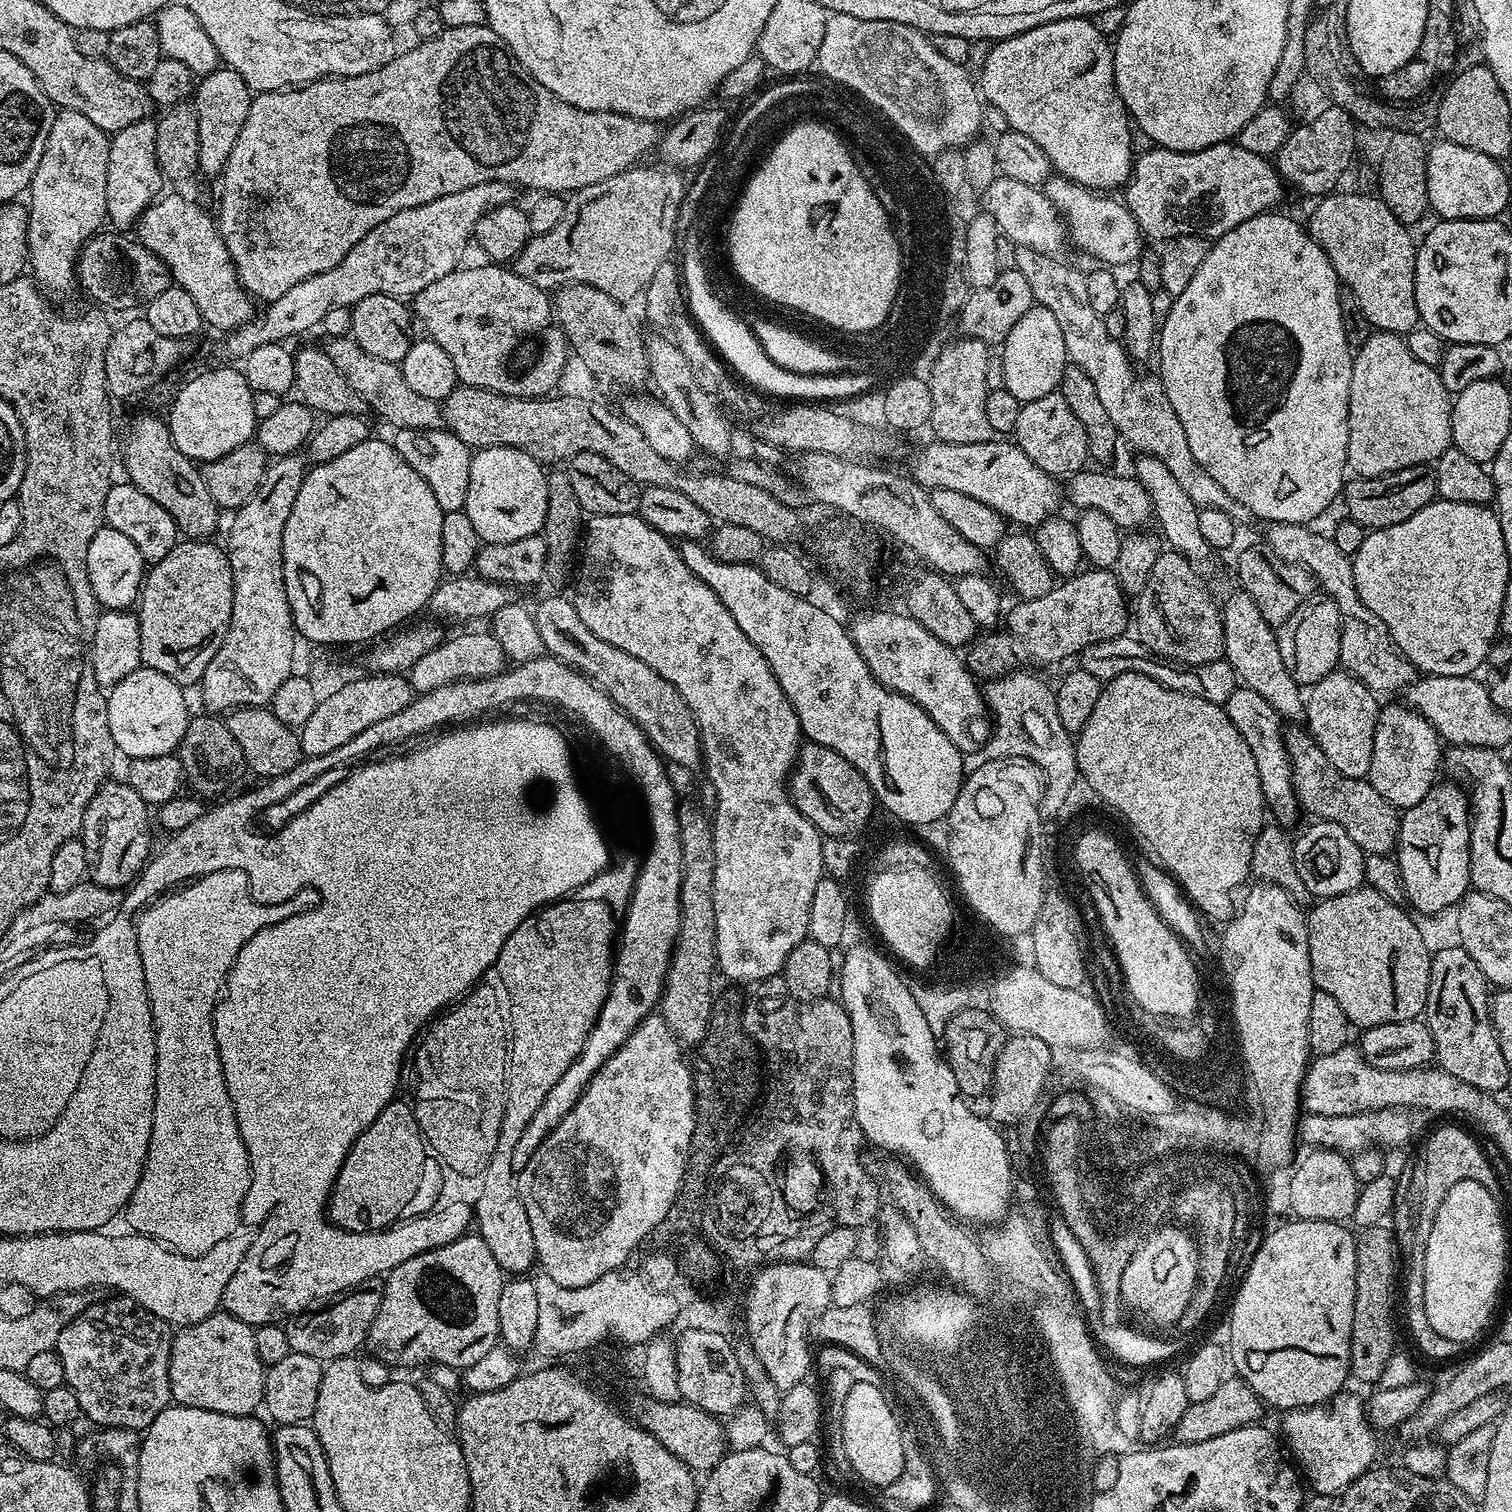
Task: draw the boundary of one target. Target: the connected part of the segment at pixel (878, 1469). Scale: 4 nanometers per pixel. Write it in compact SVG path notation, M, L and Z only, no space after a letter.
M865 1387L854 1389L839 1409L842 1418L842 1442L845 1456L856 1476L860 1475L876 1490L885 1488L898 1474L902 1474L906 1463L904 1457L904 1432L900 1429L900 1420L892 1409L893 1401L881 1398L879 1390L868 1390Z

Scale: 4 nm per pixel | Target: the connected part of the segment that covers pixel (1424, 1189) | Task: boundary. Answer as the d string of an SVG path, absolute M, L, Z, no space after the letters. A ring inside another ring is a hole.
M1448 1124L1445 1128L1436 1128L1424 1140L1416 1161L1412 1164L1412 1173L1408 1181L1403 1181L1397 1191L1396 1201L1390 1217L1399 1251L1408 1255L1408 1268L1402 1272L1402 1312L1408 1319L1408 1332L1416 1343L1416 1348L1424 1356L1432 1360L1448 1360L1455 1352L1461 1351L1461 1344L1450 1338L1442 1338L1434 1326L1430 1326L1430 1318L1426 1318L1424 1305L1424 1251L1426 1242L1430 1242L1430 1226L1434 1226L1434 1218L1438 1214L1438 1206L1442 1206L1442 1198L1458 1186L1458 1182L1473 1180L1494 1194L1499 1193L1500 1180L1492 1169L1486 1153L1480 1144L1464 1128L1455 1128Z

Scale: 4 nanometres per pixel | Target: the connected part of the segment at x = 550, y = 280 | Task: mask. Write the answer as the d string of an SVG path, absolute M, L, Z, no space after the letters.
M644 166L627 168L602 182L594 182L594 186L571 193L564 202L562 222L558 222L554 230L533 235L511 261L512 271L545 290L559 290L566 284L585 284L621 302L629 302L635 296L637 299L647 288L650 278L654 278L654 270L664 268L664 259L671 254L672 247L677 247L676 219L686 189L686 180L680 177L683 175L671 166L640 167Z

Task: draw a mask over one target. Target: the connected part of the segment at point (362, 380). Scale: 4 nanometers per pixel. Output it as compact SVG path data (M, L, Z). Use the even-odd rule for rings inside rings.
M334 336L327 343L323 345L323 350L330 356L330 362L338 366L342 378L350 382L350 387L364 399L369 409L373 408L389 424L389 429L430 430L441 427L440 404L423 394L414 394L414 390L406 386L406 378L402 378L399 364L374 358L374 354L366 354L366 350L362 350L362 346L358 346L351 336Z

